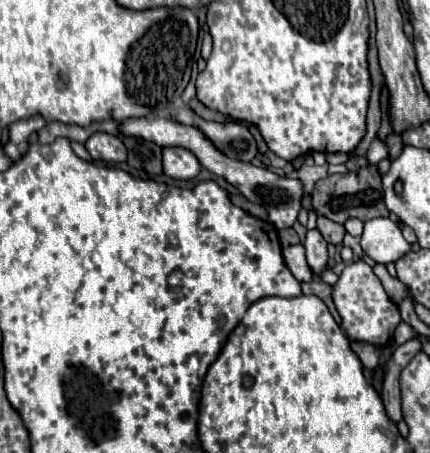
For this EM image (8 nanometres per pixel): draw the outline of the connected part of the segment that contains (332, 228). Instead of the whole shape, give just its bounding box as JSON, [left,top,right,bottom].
[318,214,344,244]

